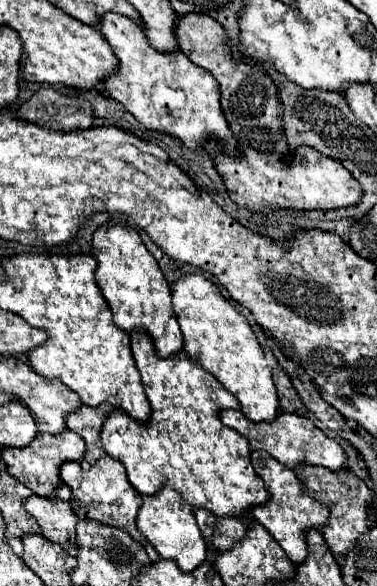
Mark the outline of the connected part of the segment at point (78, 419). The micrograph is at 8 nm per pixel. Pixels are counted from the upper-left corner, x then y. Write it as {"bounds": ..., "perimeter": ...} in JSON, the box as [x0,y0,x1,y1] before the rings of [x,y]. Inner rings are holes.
{"bounds":[67,403,115,451],"perimeter":[[[103,403],[95,409],[81,405],[77,411],[73,411],[73,415],[69,415],[67,427],[83,437],[83,441],[87,443],[87,451],[103,451],[101,427],[105,419],[111,415],[111,411],[115,409],[109,407],[109,403]]]}

